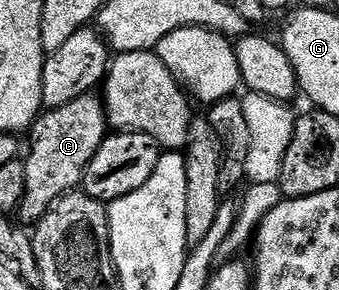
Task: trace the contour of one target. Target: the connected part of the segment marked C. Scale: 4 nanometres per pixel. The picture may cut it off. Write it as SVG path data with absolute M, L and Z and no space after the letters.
M88 94L60 108L44 111L29 129L31 149L28 152L26 149L23 160L25 194L17 209L18 219L24 225L34 225L60 196L76 191L83 183L83 171L93 162L93 154L97 154L108 135L107 110L98 95Z

